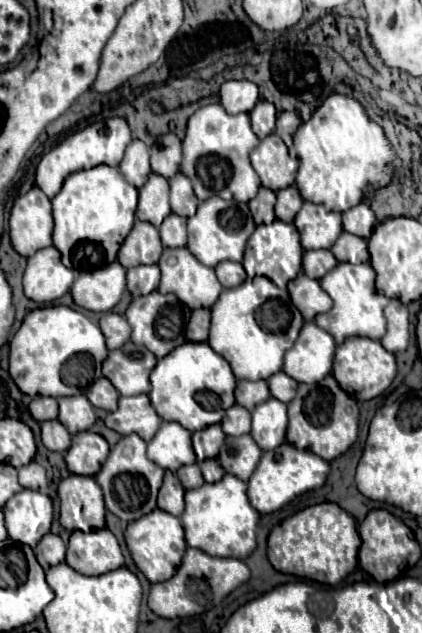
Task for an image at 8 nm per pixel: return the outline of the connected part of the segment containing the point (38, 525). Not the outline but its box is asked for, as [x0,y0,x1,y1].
[4,490,52,548]

